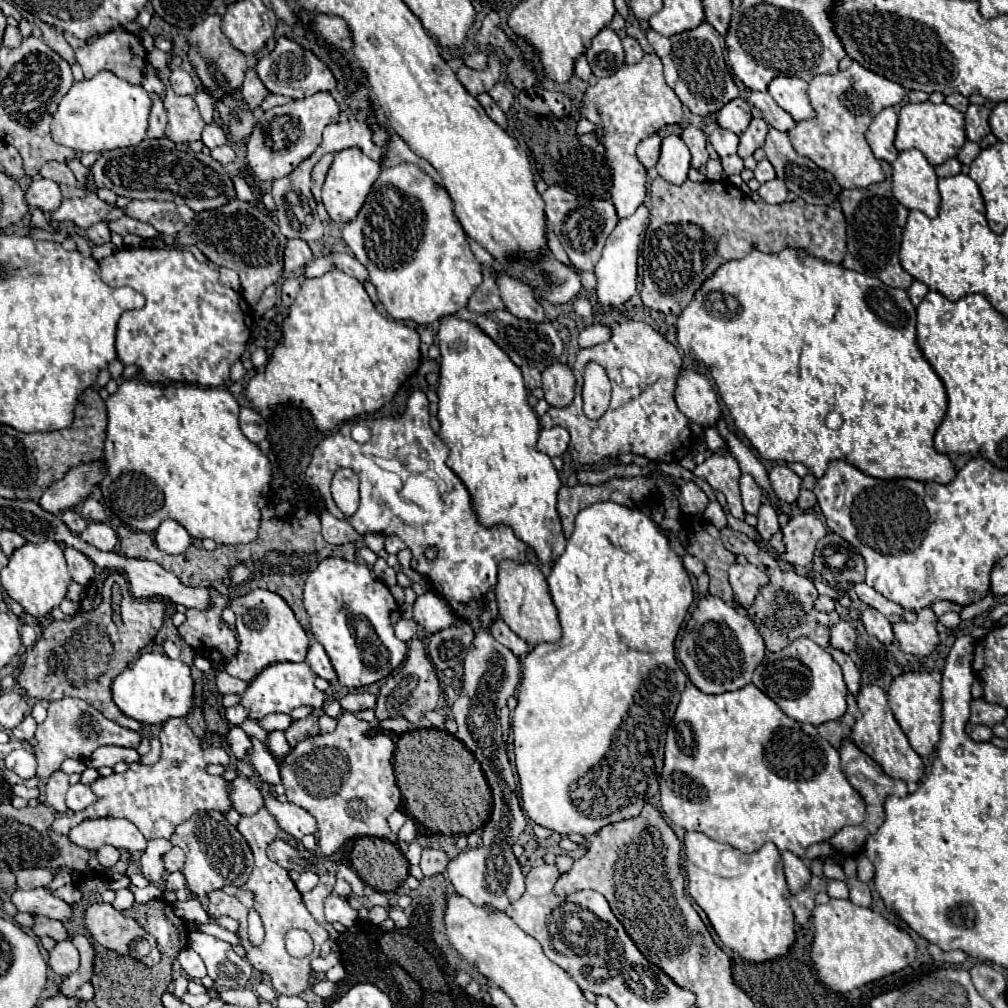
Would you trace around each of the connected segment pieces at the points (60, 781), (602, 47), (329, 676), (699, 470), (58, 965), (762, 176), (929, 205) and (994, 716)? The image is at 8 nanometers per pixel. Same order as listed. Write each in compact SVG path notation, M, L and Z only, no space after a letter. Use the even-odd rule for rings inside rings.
M58 770L54 772L48 780L46 780L46 804L52 806L56 812L66 812L66 804L64 804L64 794L68 790L68 776Z
M602 28L594 36L592 46L586 52L586 58L594 76L598 78L612 76L614 72L618 72L618 68L622 68L624 64L624 48L616 32L610 28Z
M312 642L312 644L310 644L306 662L310 664L310 668L312 668L314 674L318 674L320 678L328 680L330 684L336 682L336 672L334 672L334 668L332 668L332 664L330 664L330 660L328 660L324 648L322 648L318 642Z
M714 452L692 472L705 479L716 492L722 492L728 500L732 516L738 520L744 520L744 510L742 510L742 500L740 500L740 490L738 490L740 468L738 468L738 462L730 454Z
M70 940L66 942L58 942L52 952L50 952L50 960L48 960L50 968L60 974L60 976L68 976L72 972L78 970L80 966L80 954L74 948L74 944Z
M760 160L758 166L756 166L756 170L754 170L754 178L756 178L760 184L772 180L772 178L774 178L774 168L772 168L772 164L770 164L768 160Z
M918 150L900 152L892 166L894 198L908 210L920 210L928 218L938 214L940 194L936 188L934 166Z
M982 698L980 700L972 700L970 704L970 722L972 724L984 724L984 726L994 726L1000 724L1006 718L1006 708L998 706L998 704L988 704Z

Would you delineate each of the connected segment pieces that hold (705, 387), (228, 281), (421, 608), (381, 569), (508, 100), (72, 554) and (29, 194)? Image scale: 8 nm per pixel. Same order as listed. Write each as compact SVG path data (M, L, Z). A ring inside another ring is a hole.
M682 368L676 378L676 390L674 390L676 404L682 414L688 416L688 420L698 422L704 428L710 428L720 418L718 398L708 382L708 378L692 368Z
M220 268L220 284L224 286L230 286L234 290L240 292L240 280L238 280L238 274L230 268Z
M428 590L426 594L416 598L416 602L414 602L414 620L426 632L438 632L438 630L448 628L450 624L458 622L450 604L446 600L442 600L442 596L438 596L434 590Z
M378 558L378 560L376 560L376 564L372 566L372 570L374 570L376 578L378 578L378 580L382 580L386 586L396 584L396 572L386 564L386 560Z
M498 82L494 88L490 88L490 92L488 92L488 94L494 98L494 102L496 102L504 112L508 112L508 108L512 106L514 96L512 96L512 90L510 90L510 88L506 88L506 84L504 84L504 82Z
M66 548L64 550L72 580L78 584L88 584L94 578L94 562L90 558L86 558L82 552L74 550L74 548Z
M36 176L26 190L26 204L28 208L40 208L42 212L54 212L62 202L60 186L52 180Z

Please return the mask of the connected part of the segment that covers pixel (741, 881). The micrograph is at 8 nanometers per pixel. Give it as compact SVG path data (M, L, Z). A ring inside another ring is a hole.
M686 832L684 862L688 862L690 896L706 912L724 946L734 950L742 960L756 964L788 954L796 936L794 912L790 908L790 890L782 872L782 858L772 842L754 854L744 854L706 834Z

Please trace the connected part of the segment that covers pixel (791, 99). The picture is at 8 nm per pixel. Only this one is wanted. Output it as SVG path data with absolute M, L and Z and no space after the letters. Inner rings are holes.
M778 76L768 84L768 92L774 102L786 110L794 120L808 120L814 116L810 100L806 96L808 82L796 76Z

